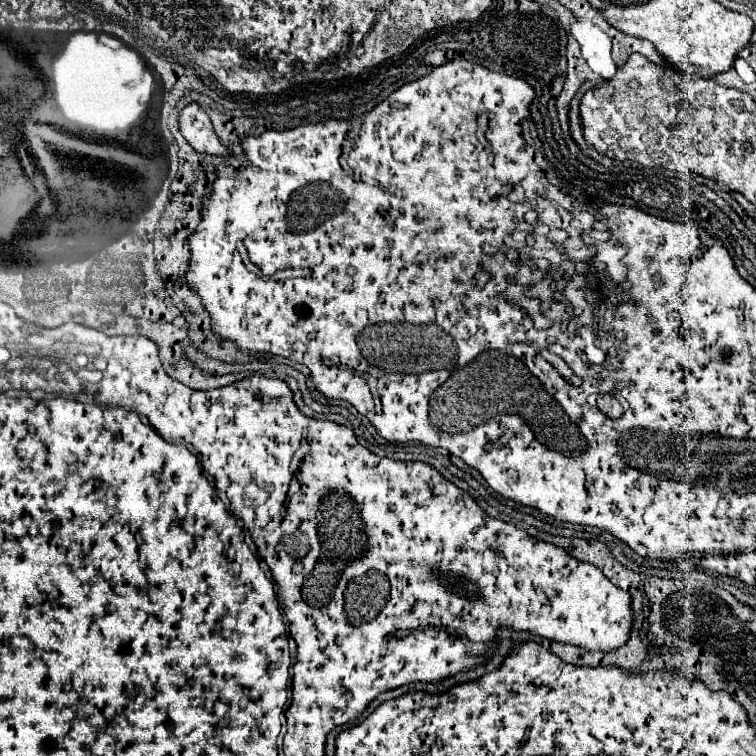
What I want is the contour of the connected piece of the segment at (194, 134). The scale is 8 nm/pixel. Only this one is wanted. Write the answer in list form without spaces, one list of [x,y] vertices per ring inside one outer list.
[[[198,103],[186,105],[178,115],[178,123],[180,123],[182,137],[198,153],[208,153],[208,155],[218,155],[218,157],[230,155],[230,151],[220,143],[208,115],[200,109]]]

